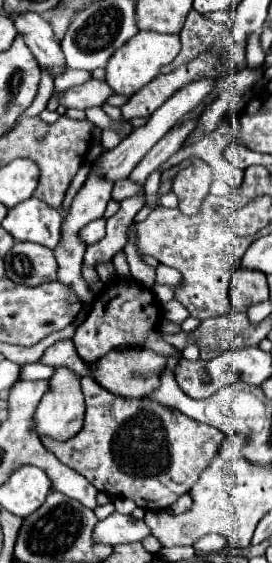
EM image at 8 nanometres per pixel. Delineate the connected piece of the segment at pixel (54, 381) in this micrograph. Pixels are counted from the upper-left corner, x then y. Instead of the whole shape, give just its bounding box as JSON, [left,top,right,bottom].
[33,367,85,441]

